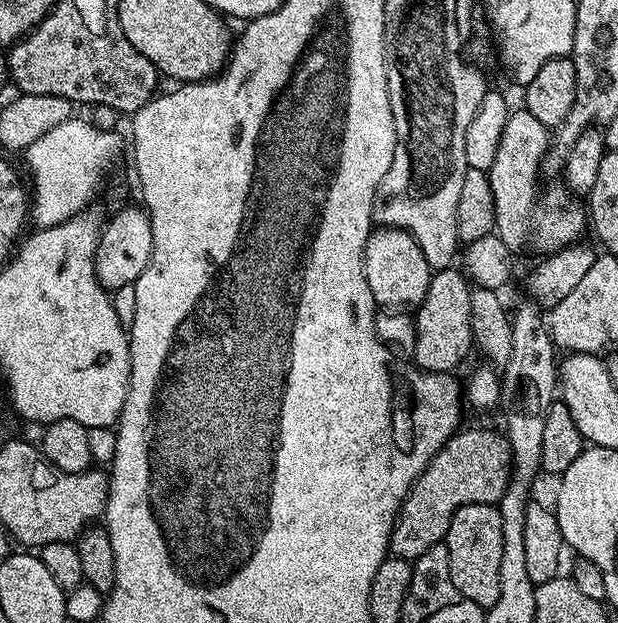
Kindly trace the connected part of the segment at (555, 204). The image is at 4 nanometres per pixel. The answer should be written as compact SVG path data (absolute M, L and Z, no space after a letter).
M518 108L518 110L511 109L507 113L504 132L500 136L500 144L496 148L496 156L492 160L488 173L492 184L492 200L496 204L494 229L498 238L504 240L504 244L508 244L512 252L519 252L518 250L524 249L531 242L539 250L539 255L557 254L565 246L575 245L581 239L578 237L585 230L587 233L588 210L583 203L581 206L580 203L573 202L562 190L550 190L538 202L538 172L543 169L543 162L551 145L551 131L544 124L540 124L540 120L532 116L532 112Z

